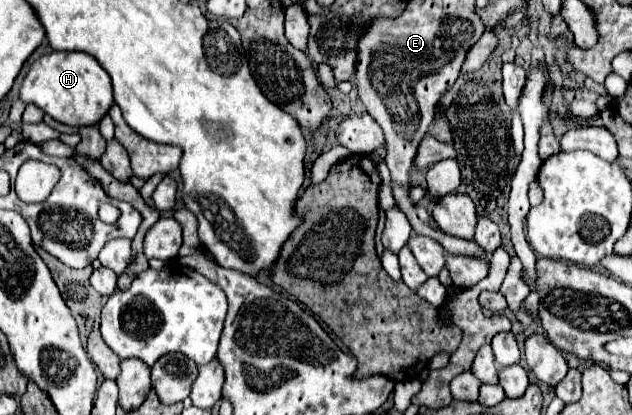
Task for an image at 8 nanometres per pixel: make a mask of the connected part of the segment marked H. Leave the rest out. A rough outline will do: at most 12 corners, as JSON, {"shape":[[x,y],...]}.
{"shape":[[87,53],[39,57],[19,91],[65,125],[95,125],[113,105]]}

